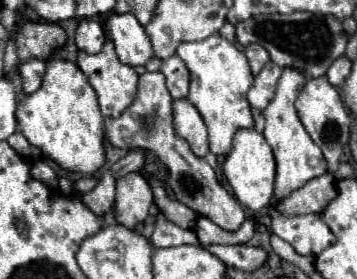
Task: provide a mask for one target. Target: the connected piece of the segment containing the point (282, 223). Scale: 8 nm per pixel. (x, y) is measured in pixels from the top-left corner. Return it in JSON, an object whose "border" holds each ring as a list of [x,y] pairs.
{"border":[[[270,210],[272,232],[294,246],[302,256],[320,254],[328,244],[334,242],[330,228],[324,224],[320,214],[304,214],[286,218],[276,210]]]}

